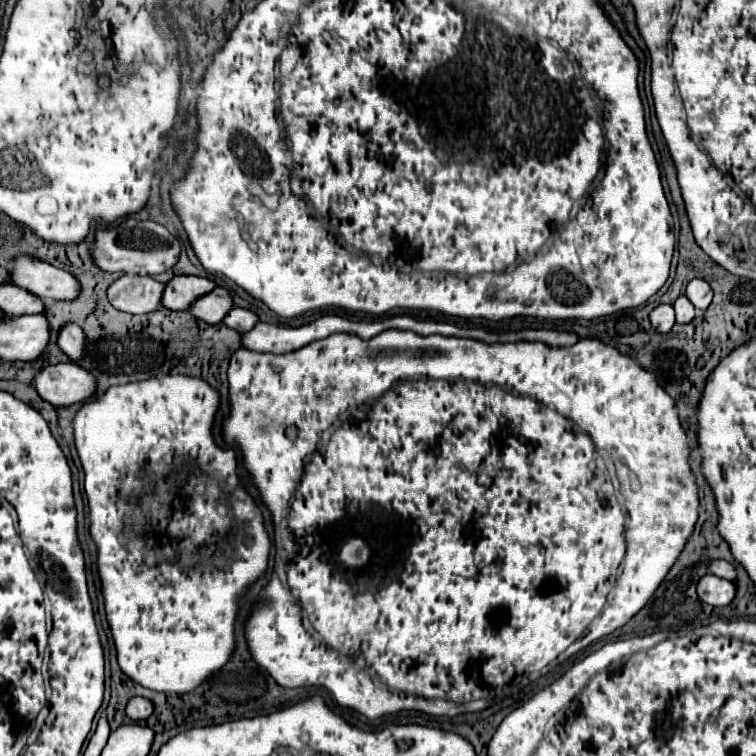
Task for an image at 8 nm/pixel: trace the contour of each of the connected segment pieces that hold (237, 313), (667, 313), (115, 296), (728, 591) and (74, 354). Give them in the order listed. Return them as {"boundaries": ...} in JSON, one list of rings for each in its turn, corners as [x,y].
{"boundaries":[[[[233,307],[223,319],[223,325],[227,325],[233,331],[239,331],[239,333],[253,329],[255,323],[257,323],[257,315],[253,315],[247,309],[239,309],[239,307]]],[[[657,305],[657,307],[649,313],[649,321],[651,321],[653,329],[657,329],[659,333],[669,333],[671,327],[675,325],[673,305]]],[[[123,275],[107,289],[107,299],[115,309],[125,313],[151,313],[161,305],[163,283],[157,283],[153,277],[141,275]]],[[[705,575],[697,583],[697,595],[703,603],[713,607],[725,607],[735,597],[735,583],[719,579],[717,575]]],[[[77,323],[63,325],[59,335],[57,335],[57,345],[71,359],[81,359],[85,355],[85,335],[83,335],[83,329]]]]}

